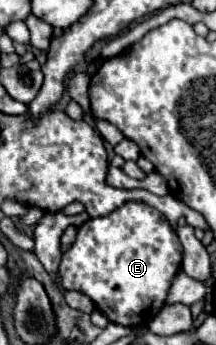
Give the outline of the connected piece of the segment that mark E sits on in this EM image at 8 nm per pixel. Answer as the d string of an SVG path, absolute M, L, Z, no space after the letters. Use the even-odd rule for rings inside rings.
M129 201L111 215L79 227L77 241L63 253L57 285L61 291L85 293L117 325L147 325L165 305L181 261L183 247L169 221L157 209Z

